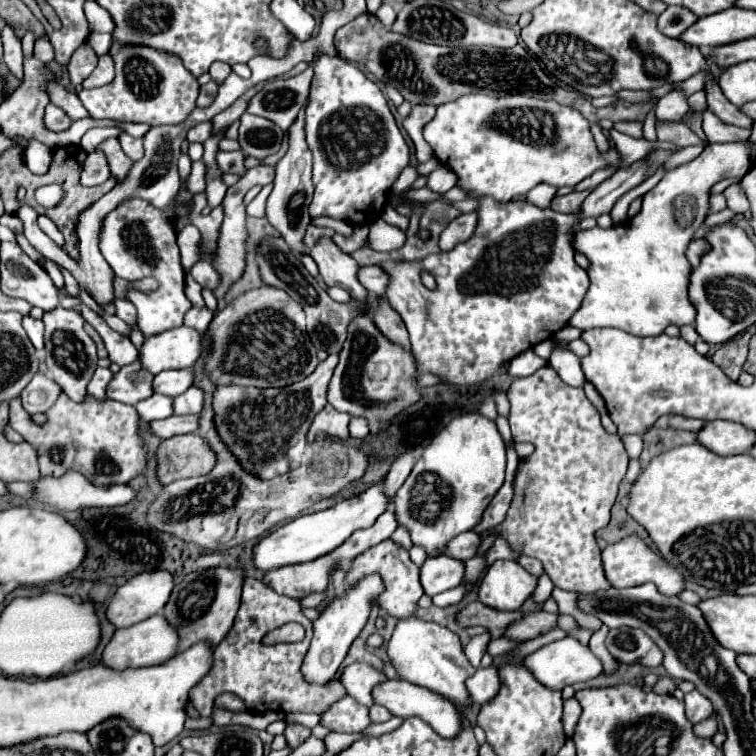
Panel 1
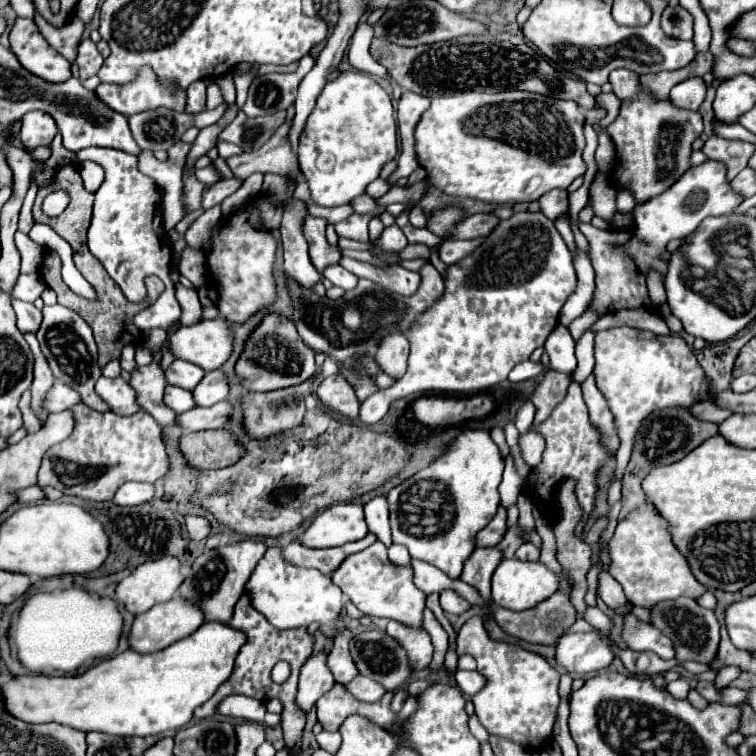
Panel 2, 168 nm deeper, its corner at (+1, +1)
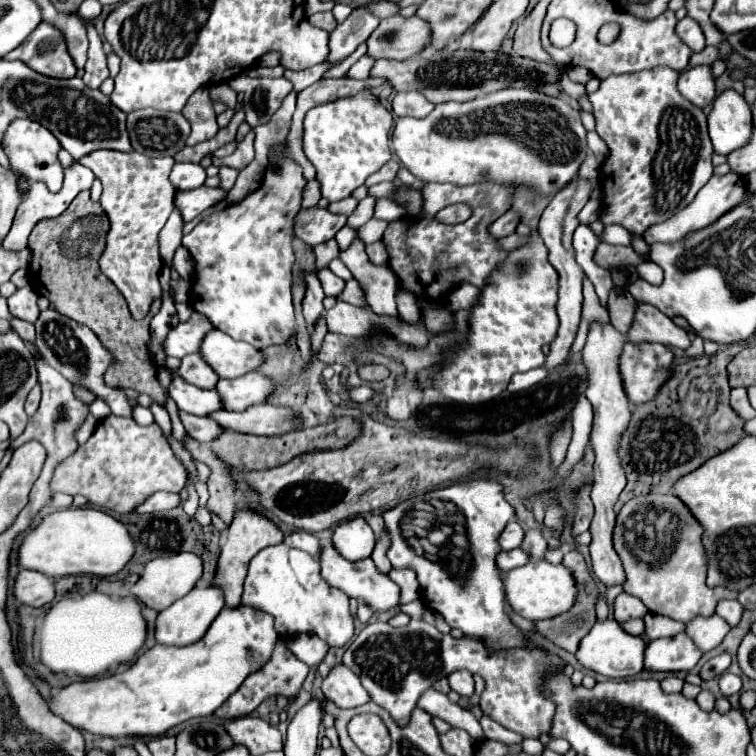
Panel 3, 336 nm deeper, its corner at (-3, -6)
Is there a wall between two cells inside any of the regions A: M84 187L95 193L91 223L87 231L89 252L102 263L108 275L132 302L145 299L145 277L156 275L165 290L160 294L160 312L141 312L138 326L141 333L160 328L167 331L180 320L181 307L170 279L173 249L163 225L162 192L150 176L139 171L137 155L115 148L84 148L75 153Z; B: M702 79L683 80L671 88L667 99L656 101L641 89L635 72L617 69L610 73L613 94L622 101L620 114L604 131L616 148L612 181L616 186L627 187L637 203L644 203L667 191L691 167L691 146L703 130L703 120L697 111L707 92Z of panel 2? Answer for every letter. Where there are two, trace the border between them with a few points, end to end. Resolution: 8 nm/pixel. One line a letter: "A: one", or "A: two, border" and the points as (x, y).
A: two, border (78, 162), (80, 160), (92, 160), (102, 168), (104, 173), (103, 180), (94, 192)
B: two, border (666, 99), (678, 108), (696, 111)

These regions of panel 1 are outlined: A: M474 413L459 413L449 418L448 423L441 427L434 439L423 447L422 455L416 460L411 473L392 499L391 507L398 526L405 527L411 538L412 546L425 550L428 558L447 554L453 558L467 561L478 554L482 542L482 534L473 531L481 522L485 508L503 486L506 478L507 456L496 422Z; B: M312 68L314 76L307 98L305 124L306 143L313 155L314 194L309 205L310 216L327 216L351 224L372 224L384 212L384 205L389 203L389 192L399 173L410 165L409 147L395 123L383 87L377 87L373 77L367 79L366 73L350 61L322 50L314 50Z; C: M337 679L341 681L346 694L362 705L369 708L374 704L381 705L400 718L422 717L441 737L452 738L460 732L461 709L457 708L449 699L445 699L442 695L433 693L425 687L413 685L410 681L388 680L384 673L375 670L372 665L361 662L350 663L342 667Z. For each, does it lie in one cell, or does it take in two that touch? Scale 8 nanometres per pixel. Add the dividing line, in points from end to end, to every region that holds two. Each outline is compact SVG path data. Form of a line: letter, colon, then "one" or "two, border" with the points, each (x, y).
A: two, border (472, 530), (469, 529), (457, 534), (447, 544), (445, 553)
B: one
C: two, border (387, 680), (379, 682), (370, 692), (374, 703)

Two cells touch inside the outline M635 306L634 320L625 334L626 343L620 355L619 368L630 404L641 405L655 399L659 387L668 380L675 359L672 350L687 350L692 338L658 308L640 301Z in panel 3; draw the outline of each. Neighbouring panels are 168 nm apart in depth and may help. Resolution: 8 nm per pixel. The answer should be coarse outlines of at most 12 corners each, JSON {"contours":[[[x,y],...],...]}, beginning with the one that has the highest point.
{"contours":[[[636,302],[626,342],[679,352],[692,338],[658,308]],[[624,344],[619,368],[630,404],[656,398],[671,374],[665,345]]]}

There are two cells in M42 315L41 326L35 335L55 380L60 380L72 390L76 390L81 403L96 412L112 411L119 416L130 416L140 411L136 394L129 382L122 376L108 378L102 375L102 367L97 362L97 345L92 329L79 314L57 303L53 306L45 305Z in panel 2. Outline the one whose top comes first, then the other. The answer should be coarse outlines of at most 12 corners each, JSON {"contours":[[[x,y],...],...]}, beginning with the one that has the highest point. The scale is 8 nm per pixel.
{"contours":[[[58,303],[35,335],[55,380],[109,411],[88,323]],[[100,376],[95,391],[109,411],[130,416],[141,409],[122,376]]]}

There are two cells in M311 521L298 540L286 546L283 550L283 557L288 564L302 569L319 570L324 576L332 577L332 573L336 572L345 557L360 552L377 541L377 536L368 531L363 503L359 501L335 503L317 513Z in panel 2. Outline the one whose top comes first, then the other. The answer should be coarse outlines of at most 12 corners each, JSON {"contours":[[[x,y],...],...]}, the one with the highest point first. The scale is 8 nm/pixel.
{"contours":[[[363,503],[325,508],[298,538],[323,549],[368,532]],[[377,536],[333,548],[307,548],[294,540],[283,550],[288,564],[332,577],[345,557],[368,548]]]}

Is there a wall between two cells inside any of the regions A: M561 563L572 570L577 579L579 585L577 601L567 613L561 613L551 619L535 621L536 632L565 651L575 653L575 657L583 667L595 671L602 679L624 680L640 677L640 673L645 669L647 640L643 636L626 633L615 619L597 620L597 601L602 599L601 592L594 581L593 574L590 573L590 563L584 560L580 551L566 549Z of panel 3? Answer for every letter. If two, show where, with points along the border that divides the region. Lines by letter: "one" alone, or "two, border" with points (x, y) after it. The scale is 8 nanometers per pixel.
A: two, border (597, 620), (580, 640), (575, 652)

